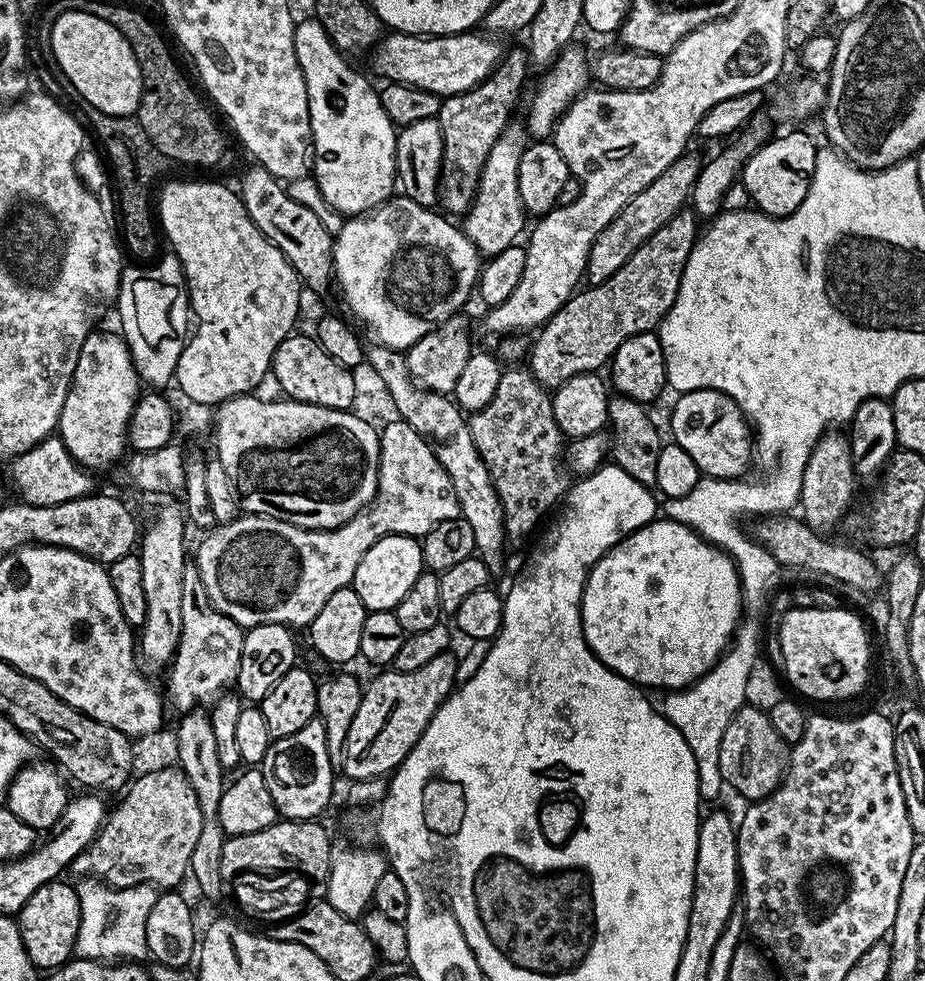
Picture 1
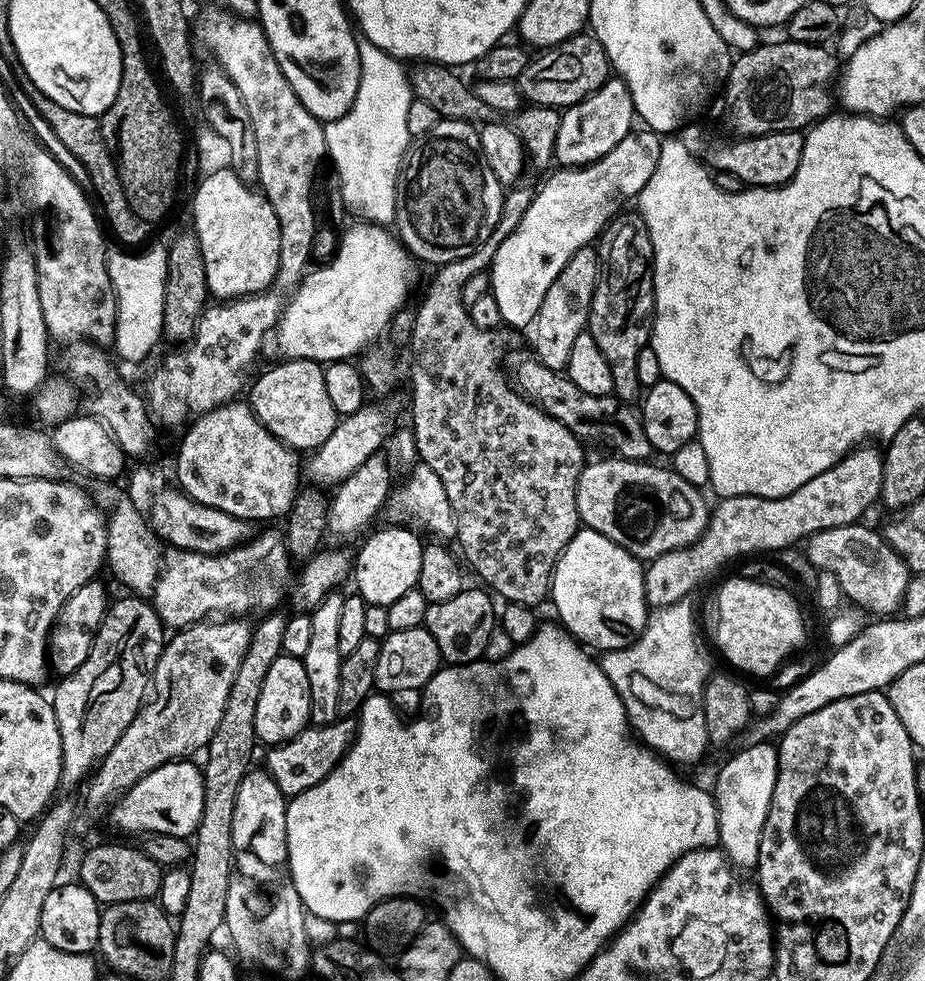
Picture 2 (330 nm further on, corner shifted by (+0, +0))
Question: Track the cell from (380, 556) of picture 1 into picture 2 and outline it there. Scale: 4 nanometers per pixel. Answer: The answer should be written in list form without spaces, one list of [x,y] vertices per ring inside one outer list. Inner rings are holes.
[[[388,526],[392,528],[380,528],[360,548],[360,553],[354,556],[354,580],[356,576],[355,591],[363,598],[365,604],[383,604],[387,606],[394,602],[406,590],[416,587],[418,582],[418,570],[422,570],[422,550],[424,544],[415,536],[417,533],[408,526]]]

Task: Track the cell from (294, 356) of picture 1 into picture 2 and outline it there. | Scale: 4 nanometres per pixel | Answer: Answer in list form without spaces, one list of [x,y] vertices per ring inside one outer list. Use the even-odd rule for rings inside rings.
[[[281,359],[279,363],[251,381],[246,392],[247,403],[262,426],[266,426],[266,430],[270,430],[270,434],[274,434],[274,438],[282,441],[287,448],[314,450],[330,438],[338,419],[326,394],[324,369],[314,360]]]

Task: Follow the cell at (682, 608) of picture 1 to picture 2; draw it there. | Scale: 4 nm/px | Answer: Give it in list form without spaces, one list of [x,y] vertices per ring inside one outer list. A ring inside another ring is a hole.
[[[581,527],[558,558],[552,572],[550,604],[556,607],[556,612],[560,615],[558,620],[564,631],[589,649],[600,648],[601,653],[628,647],[634,634],[643,630],[650,615],[644,594],[644,570],[645,565],[631,556],[625,548],[610,542],[610,538],[598,534],[593,528]]]

